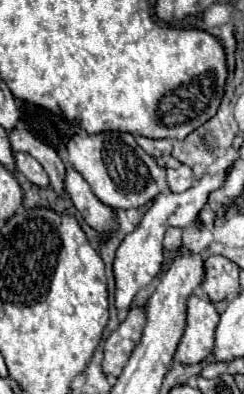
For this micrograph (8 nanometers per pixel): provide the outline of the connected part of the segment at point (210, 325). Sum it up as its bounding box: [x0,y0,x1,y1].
[175,296,219,366]

